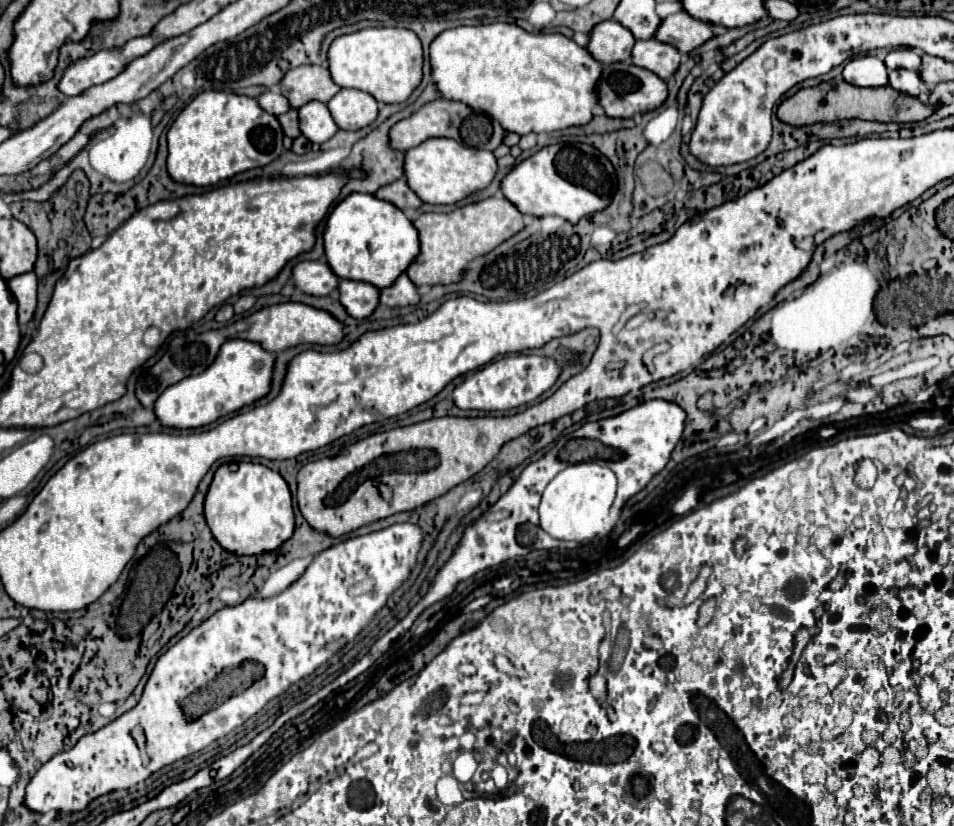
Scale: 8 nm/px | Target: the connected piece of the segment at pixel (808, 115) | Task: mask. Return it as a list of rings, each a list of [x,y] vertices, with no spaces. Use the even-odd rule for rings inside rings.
[[[832,79],[826,83],[820,83],[816,87],[800,89],[796,95],[790,99],[784,99],[778,107],[778,119],[794,125],[794,127],[804,127],[804,125],[814,125],[814,123],[832,123],[832,121],[844,121],[844,119],[866,119],[866,121],[884,121],[884,123],[912,123],[912,121],[922,121],[926,119],[934,107],[924,105],[916,97],[906,97],[892,89],[890,85],[886,87],[854,87],[848,85],[844,79]]]

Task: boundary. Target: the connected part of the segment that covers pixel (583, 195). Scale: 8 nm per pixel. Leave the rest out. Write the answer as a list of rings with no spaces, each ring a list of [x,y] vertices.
[[[556,143],[520,161],[504,177],[502,191],[524,215],[556,215],[576,225],[582,217],[606,209],[616,193],[616,185],[618,177],[614,165],[596,147],[586,143]]]

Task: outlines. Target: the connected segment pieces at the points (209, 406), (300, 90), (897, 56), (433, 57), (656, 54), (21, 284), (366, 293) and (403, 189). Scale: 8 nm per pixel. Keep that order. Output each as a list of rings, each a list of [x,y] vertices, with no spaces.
[[[230,339],[220,347],[216,361],[200,375],[186,377],[176,385],[170,385],[154,405],[158,421],[174,429],[196,429],[218,421],[270,393],[274,375],[274,353],[268,353],[262,345],[244,339]]]
[[[302,65],[290,69],[280,81],[280,87],[294,109],[300,109],[310,101],[328,103],[340,91],[328,69],[320,65]]]
[[[896,49],[890,51],[884,59],[888,69],[912,69],[912,71],[920,71],[922,67],[922,57],[914,51],[914,49]]]
[[[492,23],[492,25],[478,25],[478,27],[456,27],[456,29],[448,29],[442,31],[430,45],[430,61],[434,67],[434,81],[438,85],[438,91],[444,99],[454,99],[454,101],[462,101],[466,105],[470,105],[474,111],[484,111],[490,117],[494,117],[506,131],[514,131],[518,135],[528,135],[528,133],[544,133],[544,131],[560,131],[566,127],[578,127],[578,125],[586,125],[588,121],[592,121],[594,117],[594,107],[600,105],[600,101],[596,101],[596,85],[600,85],[600,73],[602,73],[602,65],[590,55],[590,51],[586,47],[576,45],[572,39],[564,37],[562,33],[538,33],[532,35],[524,29],[520,29],[518,25],[510,25],[510,23]]]
[[[656,39],[636,41],[630,57],[634,65],[644,67],[666,81],[680,67],[680,59],[682,55],[674,45],[664,45],[662,41],[656,41]]]
[[[30,271],[24,275],[12,277],[8,281],[8,287],[10,287],[10,291],[18,303],[18,321],[22,325],[30,323],[34,317],[34,311],[36,311],[36,287],[38,287],[36,273]]]
[[[342,279],[338,291],[340,291],[340,303],[356,319],[370,317],[380,303],[380,289],[374,287],[372,283]]]
[[[400,177],[398,181],[382,187],[378,193],[376,193],[378,199],[384,199],[392,205],[396,205],[398,209],[402,211],[408,211],[408,209],[420,209],[424,203],[420,201],[420,197],[416,197],[416,193],[412,193],[412,189],[408,189],[408,183],[404,181],[404,177]]]

